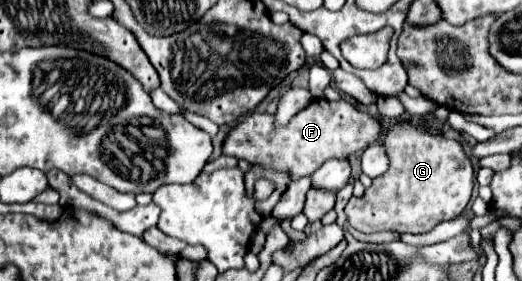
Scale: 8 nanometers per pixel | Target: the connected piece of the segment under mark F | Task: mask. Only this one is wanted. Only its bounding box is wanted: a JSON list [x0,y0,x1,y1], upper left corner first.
[223,98,381,178]

